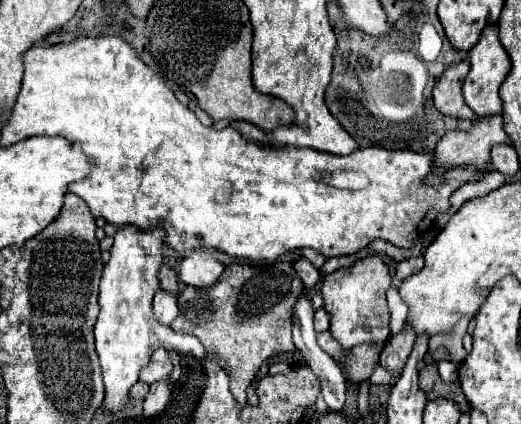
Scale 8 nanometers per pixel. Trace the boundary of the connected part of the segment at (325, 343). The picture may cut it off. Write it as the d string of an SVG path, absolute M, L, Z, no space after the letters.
M326 331L318 335L318 345L338 363L342 365L342 371L348 375L350 383L366 381L372 373L372 369L378 365L378 357L382 347L354 347L352 351L344 351L332 335Z

